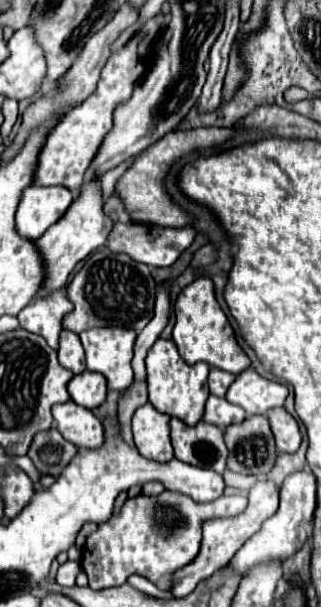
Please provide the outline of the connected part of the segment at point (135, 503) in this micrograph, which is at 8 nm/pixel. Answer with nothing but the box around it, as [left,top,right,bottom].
[82,490,248,590]

